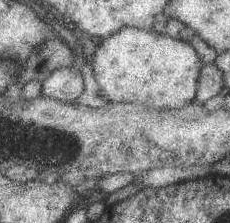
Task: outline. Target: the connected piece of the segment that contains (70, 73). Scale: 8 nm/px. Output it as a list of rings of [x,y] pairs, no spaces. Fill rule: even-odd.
[[[77,65],[76,67],[61,67],[61,69],[58,69],[44,84],[42,84],[41,95],[49,97],[49,99],[79,104],[79,97],[83,95],[85,88],[84,75],[79,71]]]

